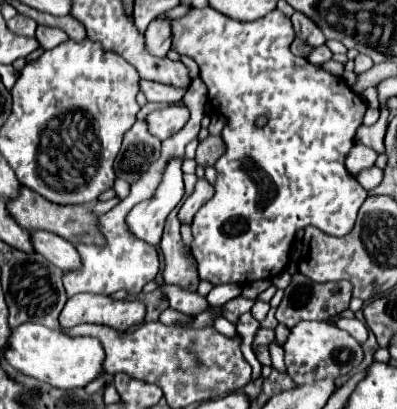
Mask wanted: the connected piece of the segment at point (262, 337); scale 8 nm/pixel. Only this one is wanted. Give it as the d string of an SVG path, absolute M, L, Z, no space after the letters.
M258 329L256 337L254 337L254 343L252 343L252 349L256 351L258 347L262 347L262 345L268 345L272 339L274 339L274 333L272 333L270 329Z

